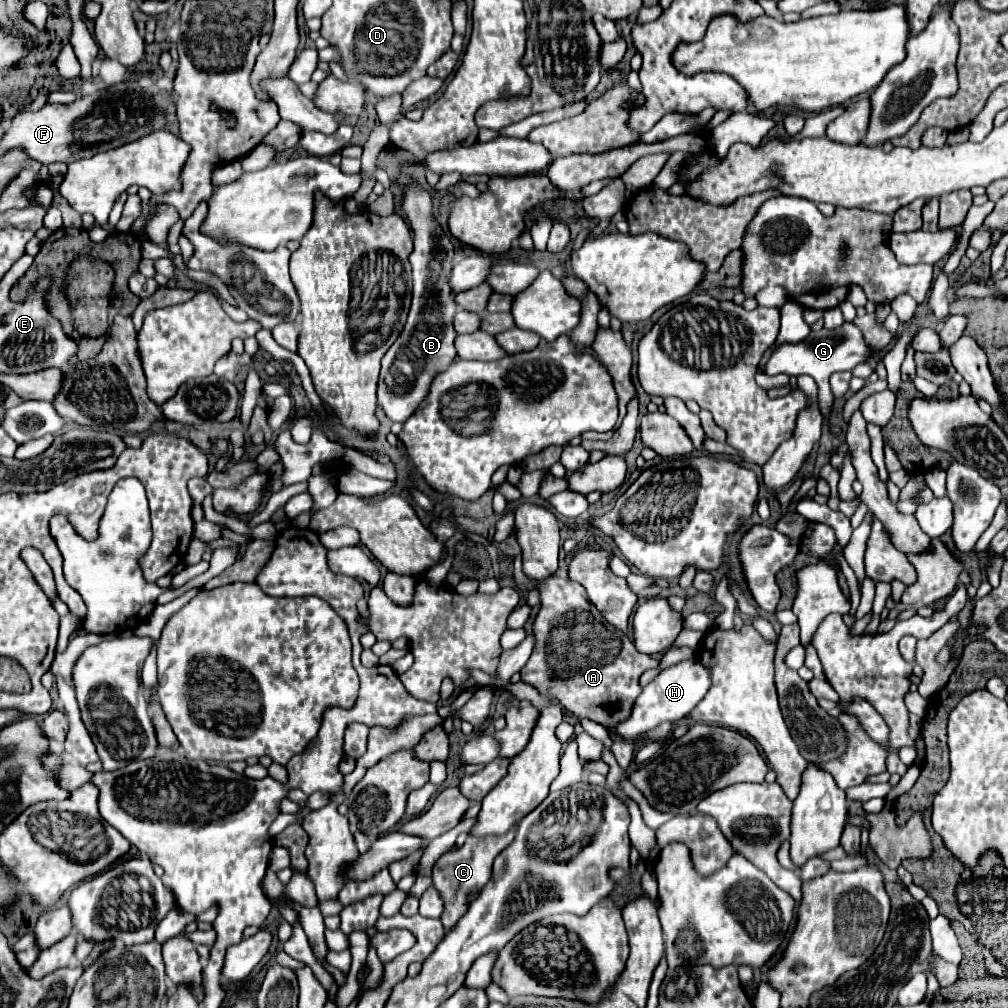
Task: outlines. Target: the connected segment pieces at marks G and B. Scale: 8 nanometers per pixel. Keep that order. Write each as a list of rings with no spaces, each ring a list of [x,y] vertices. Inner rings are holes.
[[[844,323],[842,327],[838,327],[834,331],[830,331],[830,329],[812,331],[798,345],[790,345],[790,343],[782,345],[778,351],[772,353],[764,371],[768,375],[786,373],[786,375],[810,375],[810,377],[814,377],[814,381],[818,385],[818,391],[822,391],[822,399],[818,399],[818,407],[820,407],[824,417],[830,417],[832,405],[834,405],[834,395],[832,395],[830,385],[828,385],[830,375],[834,371],[852,371],[856,365],[868,363],[874,355],[876,355],[876,351],[870,351],[868,343],[864,341],[862,331],[854,323]]]
[[[398,173],[392,183],[398,185],[402,193],[400,205],[414,237],[414,251],[410,255],[414,273],[414,293],[408,321],[394,345],[382,357],[378,403],[392,421],[404,423],[418,409],[422,399],[426,399],[434,375],[438,375],[438,371],[446,371],[446,367],[456,357],[454,339],[458,333],[454,329],[454,315],[458,305],[454,303],[454,293],[450,287],[450,271],[458,251],[452,243],[446,225],[434,221],[436,217],[432,193],[420,187],[410,173]]]

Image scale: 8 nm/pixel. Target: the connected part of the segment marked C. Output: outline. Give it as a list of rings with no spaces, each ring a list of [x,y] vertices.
[[[516,827],[510,829],[504,835],[498,837],[484,837],[484,839],[476,839],[476,837],[468,837],[466,843],[458,849],[458,851],[448,851],[444,853],[432,867],[432,879],[434,879],[434,887],[440,891],[442,899],[444,899],[444,913],[442,913],[442,923],[446,927],[446,931],[450,931],[458,919],[462,919],[462,915],[468,911],[470,903],[468,897],[476,891],[480,891],[492,877],[492,863],[496,859],[496,855],[500,851],[504,851],[512,839],[516,835]]]

